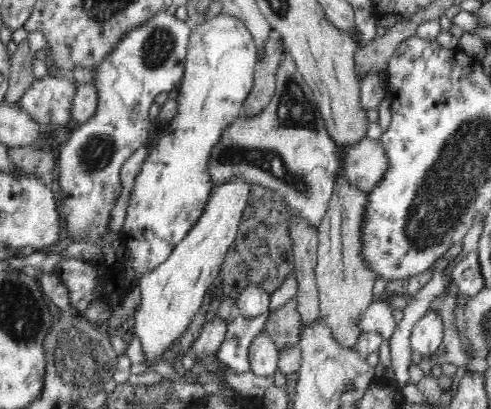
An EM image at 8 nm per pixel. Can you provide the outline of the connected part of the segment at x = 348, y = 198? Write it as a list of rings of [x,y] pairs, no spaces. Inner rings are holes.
[[[339,175],[333,183],[328,211],[317,229],[319,247],[315,274],[321,318],[324,325],[332,330],[332,336],[344,348],[354,349],[359,335],[362,334],[355,321],[375,301],[372,296],[375,275],[362,260],[366,205],[368,193],[362,192],[356,184],[350,184],[345,175]]]

